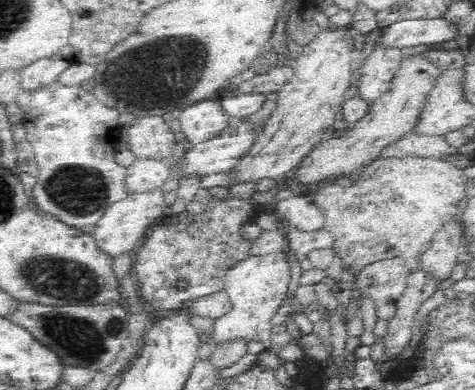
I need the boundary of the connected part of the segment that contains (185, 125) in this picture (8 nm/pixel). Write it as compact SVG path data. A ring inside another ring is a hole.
M221 99L201 100L183 108L175 124L187 141L195 145L217 137L230 118L223 110Z

